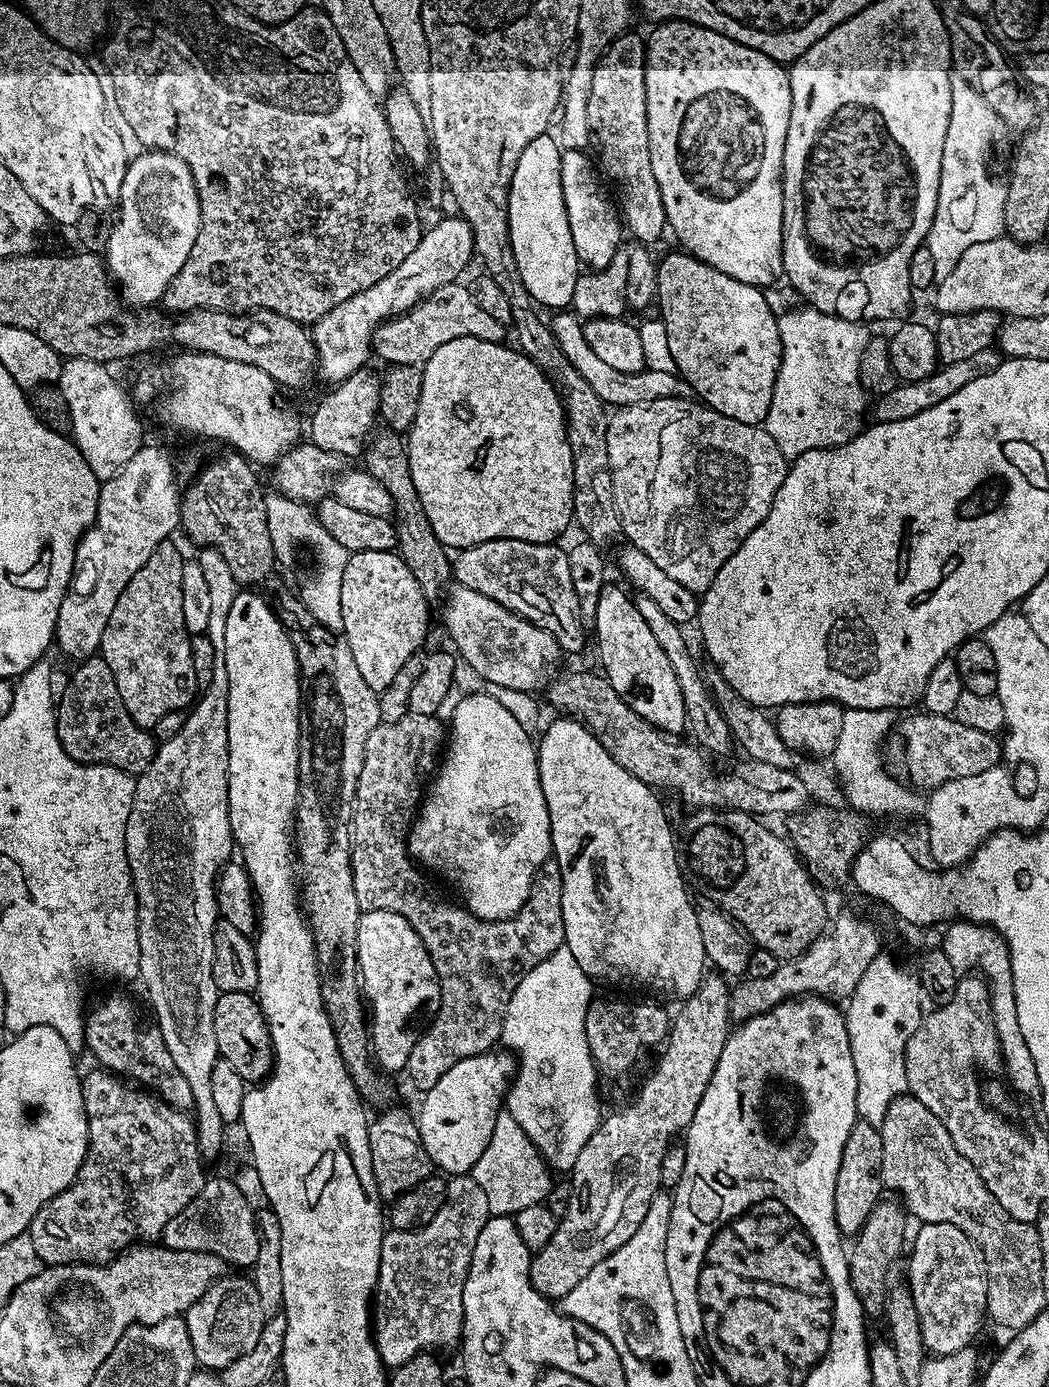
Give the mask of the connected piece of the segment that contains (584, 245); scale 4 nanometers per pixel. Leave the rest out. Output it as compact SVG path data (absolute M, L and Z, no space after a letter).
M578 148L563 149L560 154L560 169L562 198L566 206L566 218L570 222L570 238L574 238L574 250L581 265L588 270L610 266L614 254L622 248L622 217L598 175L593 157Z

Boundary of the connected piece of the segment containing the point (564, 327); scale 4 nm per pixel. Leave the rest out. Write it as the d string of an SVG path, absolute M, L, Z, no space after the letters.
M560 310L555 313L556 317L551 317L550 327L552 333L556 335L556 341L562 346L562 354L570 358L570 366L590 382L590 390L598 394L598 398L605 406L613 409L625 408L626 406L638 406L638 402L654 402L654 398L678 398L679 396L688 398L693 395L691 386L685 382L684 377L675 371L667 372L664 368L652 368L646 366L641 372L636 374L622 374L622 370L614 370L590 350L590 342L586 342L586 334L581 317L571 310Z

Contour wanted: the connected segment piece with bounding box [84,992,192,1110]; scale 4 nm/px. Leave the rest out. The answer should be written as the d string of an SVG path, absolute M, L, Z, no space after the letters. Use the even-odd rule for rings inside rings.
M116 992L98 1001L92 1012L90 1008L84 1022L84 1043L87 1051L92 1051L93 1058L100 1063L97 1065L101 1069L135 1082L141 1089L159 1096L170 1106L181 1110L191 1109L190 1085L178 1071L174 1058L170 1058L170 1050L166 1050L160 1029L155 1023L136 1020L136 1008L130 997Z

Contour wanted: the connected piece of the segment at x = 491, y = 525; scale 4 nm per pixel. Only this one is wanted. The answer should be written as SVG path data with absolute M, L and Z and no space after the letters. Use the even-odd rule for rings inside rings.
M454 338L454 342L446 342L446 346L438 346L434 354L424 361L422 367L422 396L418 398L418 414L414 414L414 422L406 433L408 446L408 469L410 478L414 478L414 490L418 490L418 502L422 502L422 510L426 510L426 518L430 518L430 526L444 547L459 550L478 546L491 540L521 540L535 544L550 544L559 541L560 535L573 523L572 495L574 494L574 478L572 477L572 459L570 458L570 442L568 427L564 421L564 404L556 387L546 378L534 362L519 348L507 343L486 342L482 338Z

